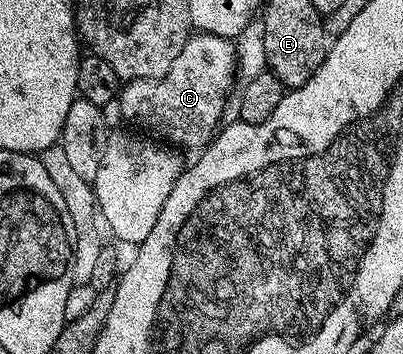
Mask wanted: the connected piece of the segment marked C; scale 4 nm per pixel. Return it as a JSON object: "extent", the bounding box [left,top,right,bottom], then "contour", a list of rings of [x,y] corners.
{"extent":[117,31,236,151],"contour":[[[195,31],[187,38],[185,47],[181,47],[181,55],[173,59],[173,67],[166,75],[126,82],[120,88],[117,106],[128,126],[138,127],[180,150],[199,151],[211,144],[220,128],[223,112],[236,85],[235,41]]]}

